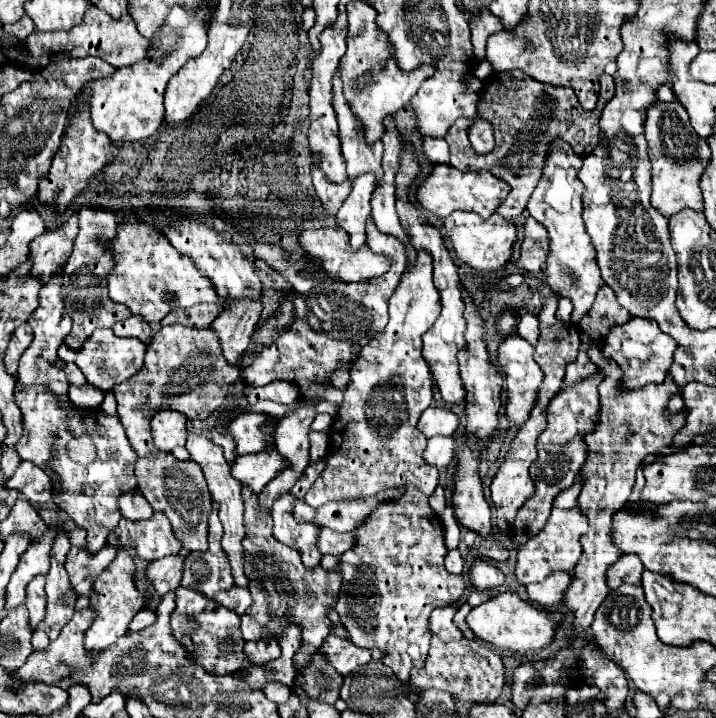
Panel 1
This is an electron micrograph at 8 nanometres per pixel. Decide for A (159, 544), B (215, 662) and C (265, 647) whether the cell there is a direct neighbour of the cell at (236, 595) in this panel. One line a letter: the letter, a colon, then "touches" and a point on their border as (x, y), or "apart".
A: apart
B: touches (225, 607)
C: apart

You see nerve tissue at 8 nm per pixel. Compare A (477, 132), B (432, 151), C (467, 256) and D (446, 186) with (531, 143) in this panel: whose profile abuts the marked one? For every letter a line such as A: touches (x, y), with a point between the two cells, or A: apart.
A: touches (492, 134)
B: touches (448, 149)
C: touches (503, 216)
D: touches (492, 174)

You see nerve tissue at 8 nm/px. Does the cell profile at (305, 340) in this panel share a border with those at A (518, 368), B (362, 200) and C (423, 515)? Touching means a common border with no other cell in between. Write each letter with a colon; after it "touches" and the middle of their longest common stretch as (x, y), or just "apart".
A: apart
B: touches (365, 229)
C: touches (388, 316)

